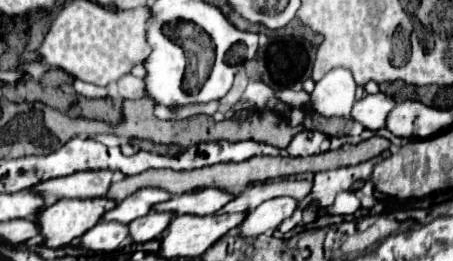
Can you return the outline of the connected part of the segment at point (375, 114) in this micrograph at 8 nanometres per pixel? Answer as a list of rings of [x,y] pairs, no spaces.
[[[384,93],[366,95],[354,103],[350,117],[362,123],[366,129],[376,131],[386,125],[386,117],[390,115],[392,107],[396,107],[396,101],[390,95],[384,95]]]

